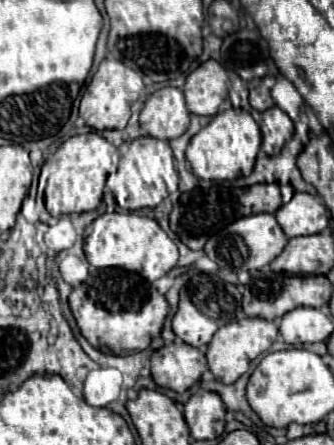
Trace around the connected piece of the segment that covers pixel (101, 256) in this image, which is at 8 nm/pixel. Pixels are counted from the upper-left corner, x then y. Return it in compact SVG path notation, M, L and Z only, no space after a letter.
M105 213L97 217L87 227L83 251L87 261L97 269L119 267L125 271L139 273L147 281L155 281L165 273L169 273L179 259L175 243L165 235L165 231L157 225L157 221L141 217L137 213Z

